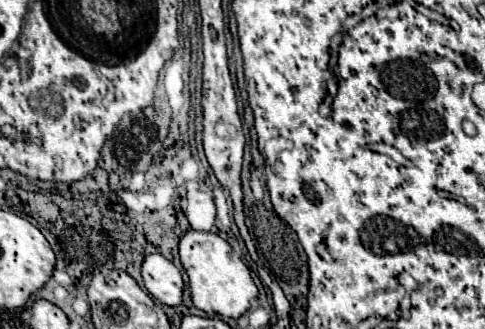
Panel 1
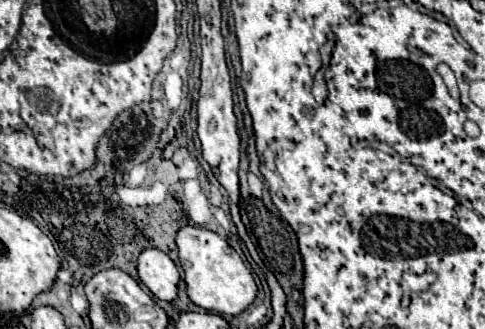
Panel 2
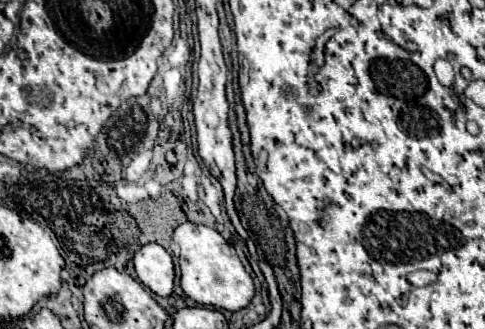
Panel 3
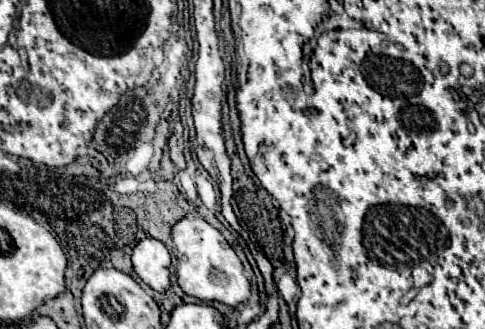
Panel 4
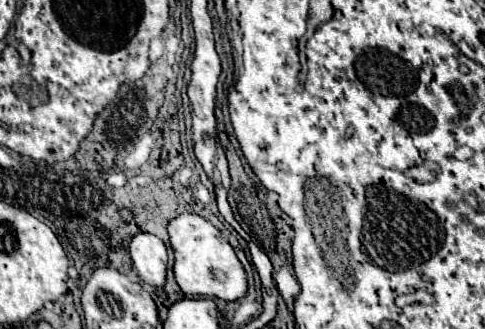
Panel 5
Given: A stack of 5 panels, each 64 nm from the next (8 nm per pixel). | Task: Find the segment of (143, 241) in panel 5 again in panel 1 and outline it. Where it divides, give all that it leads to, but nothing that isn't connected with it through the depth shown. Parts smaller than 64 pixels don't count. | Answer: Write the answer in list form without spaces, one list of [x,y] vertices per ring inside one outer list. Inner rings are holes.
[[[148,254],[142,262],[142,278],[146,290],[166,306],[178,306],[182,302],[182,274],[162,254]]]

